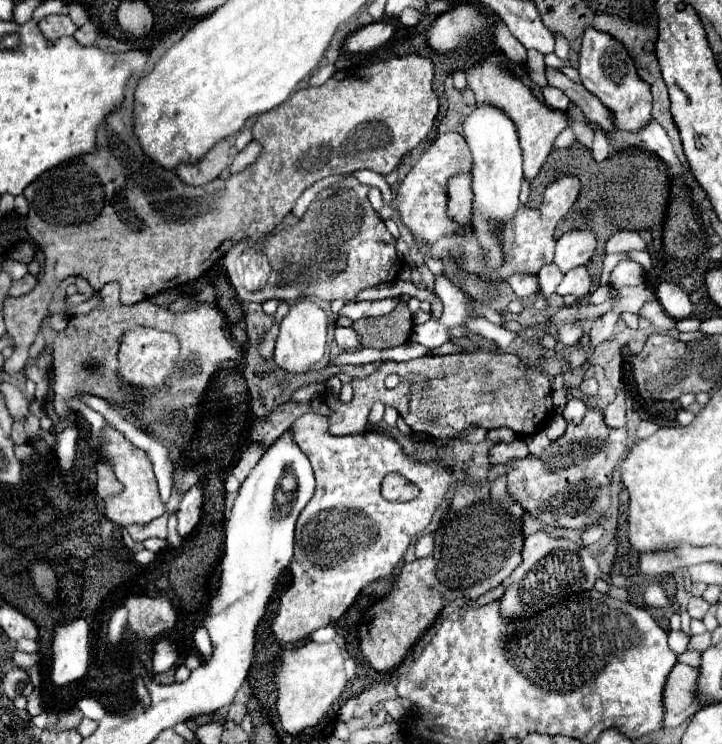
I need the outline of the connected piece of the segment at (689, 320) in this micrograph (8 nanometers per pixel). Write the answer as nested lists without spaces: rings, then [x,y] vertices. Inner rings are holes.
[[[686,317],[686,319],[680,319],[678,323],[676,323],[676,329],[678,331],[684,331],[684,333],[692,333],[692,331],[698,331],[700,329],[700,319],[696,319],[696,317]]]

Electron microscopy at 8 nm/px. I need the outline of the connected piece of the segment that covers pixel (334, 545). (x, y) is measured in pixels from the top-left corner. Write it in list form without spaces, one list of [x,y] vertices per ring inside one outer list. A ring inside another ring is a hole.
[[[306,413],[292,425],[296,443],[312,463],[316,475],[316,491],[296,523],[294,557],[288,566],[292,585],[288,591],[282,593],[282,597],[278,597],[280,609],[272,623],[272,631],[280,637],[280,643],[298,643],[316,629],[338,621],[344,615],[344,611],[352,605],[362,587],[374,581],[388,579],[394,573],[396,565],[402,561],[408,545],[418,537],[418,533],[422,533],[428,527],[434,513],[444,503],[444,497],[454,481],[454,465],[446,463],[444,459],[418,463],[412,455],[406,455],[394,439],[382,433],[366,431],[360,435],[336,437],[328,428],[328,419],[324,415],[320,417],[318,413]],[[390,471],[402,473],[407,480],[417,484],[420,495],[404,503],[386,501],[380,493],[380,483],[384,475]]]

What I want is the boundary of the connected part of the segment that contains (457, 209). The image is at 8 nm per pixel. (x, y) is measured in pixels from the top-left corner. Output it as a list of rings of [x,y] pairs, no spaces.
[[[462,173],[448,183],[448,215],[460,225],[466,225],[470,221],[472,209],[470,203],[472,203],[472,175]]]

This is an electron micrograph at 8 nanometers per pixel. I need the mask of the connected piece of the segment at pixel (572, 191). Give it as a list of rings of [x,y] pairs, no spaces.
[[[558,177],[552,185],[548,185],[548,189],[544,191],[544,201],[538,209],[530,207],[530,205],[520,205],[516,215],[512,217],[512,221],[508,221],[508,225],[504,225],[502,235],[502,255],[504,255],[504,263],[502,269],[496,271],[498,279],[506,281],[508,277],[512,277],[514,273],[526,273],[526,275],[538,275],[542,265],[552,263],[554,259],[554,229],[558,225],[558,221],[562,219],[564,213],[568,213],[568,209],[574,205],[576,195],[578,195],[578,179],[576,177]]]

